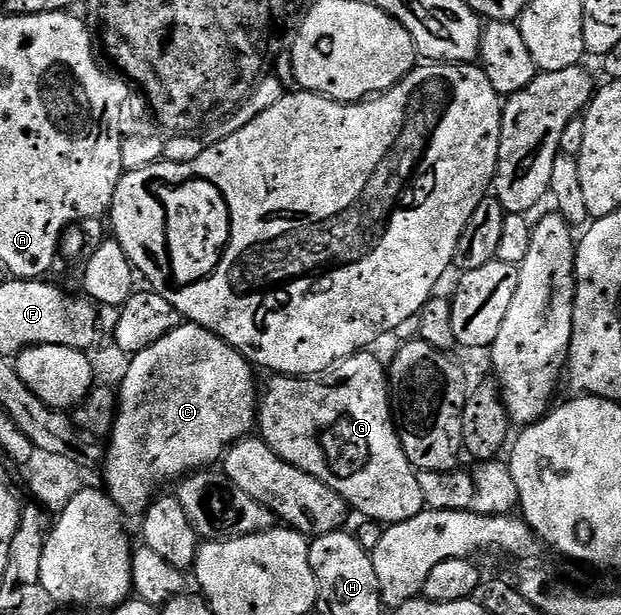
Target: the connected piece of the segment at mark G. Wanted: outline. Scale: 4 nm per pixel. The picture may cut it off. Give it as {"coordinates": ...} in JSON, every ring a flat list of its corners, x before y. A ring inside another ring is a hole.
{"coordinates":[[369,349,356,351,316,377,273,375,259,395,259,435,281,459,335,489,361,517,388,525,411,521,411,517,426,510,426,505,421,476,407,457,397,430,386,364,381,364,373,353]]}

